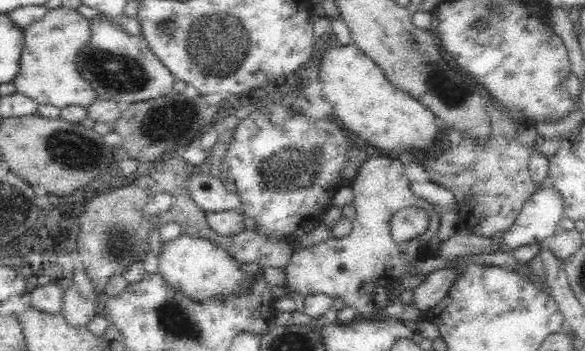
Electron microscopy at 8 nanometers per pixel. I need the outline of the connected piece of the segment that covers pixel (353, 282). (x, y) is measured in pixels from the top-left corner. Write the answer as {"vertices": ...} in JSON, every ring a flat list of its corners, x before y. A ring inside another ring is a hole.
{"vertices":[[368,157,358,167,351,186,355,191,353,205,357,210,351,233,341,239,328,239,314,246,293,250,290,263,284,267,287,276,285,287,287,291,305,296,326,294,333,299,341,297,356,310,356,316,376,319,375,315,392,303,386,291,410,273,410,263,432,256,427,243,438,233,439,208,412,194,403,163,398,159],[410,206,426,211,428,227,412,239,394,241,390,225,392,216]]}

